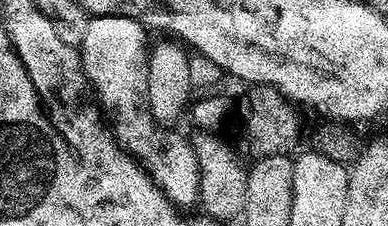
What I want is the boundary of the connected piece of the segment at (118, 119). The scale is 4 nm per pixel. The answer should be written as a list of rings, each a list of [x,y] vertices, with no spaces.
[[[90,16],[87,35],[79,47],[81,65],[100,108],[112,122],[111,128],[121,142],[121,148],[132,153],[141,162],[153,184],[158,185],[174,205],[196,206],[201,196],[201,167],[196,148],[192,144],[181,145],[178,149],[168,149],[165,145],[149,145],[151,114],[146,96],[145,36],[145,26],[135,19]]]

